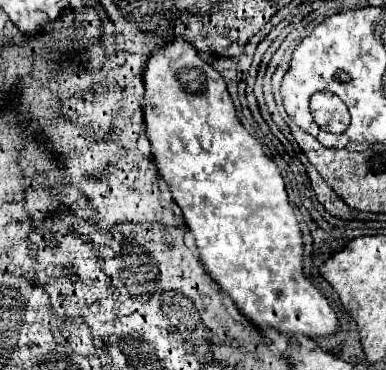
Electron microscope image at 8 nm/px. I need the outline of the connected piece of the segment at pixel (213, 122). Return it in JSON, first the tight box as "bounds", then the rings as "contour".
{"bounds":[145,38,339,338],"contour":[[[177,38],[161,52],[151,54],[147,62],[145,132],[159,174],[169,184],[173,200],[181,208],[185,224],[195,236],[203,264],[219,284],[219,290],[233,300],[237,310],[259,330],[273,328],[289,338],[299,334],[313,334],[315,338],[333,336],[339,330],[339,318],[329,300],[303,272],[305,244],[299,222],[289,204],[285,182],[275,162],[237,120],[225,80],[199,58],[197,50],[185,42],[185,38]]]}

